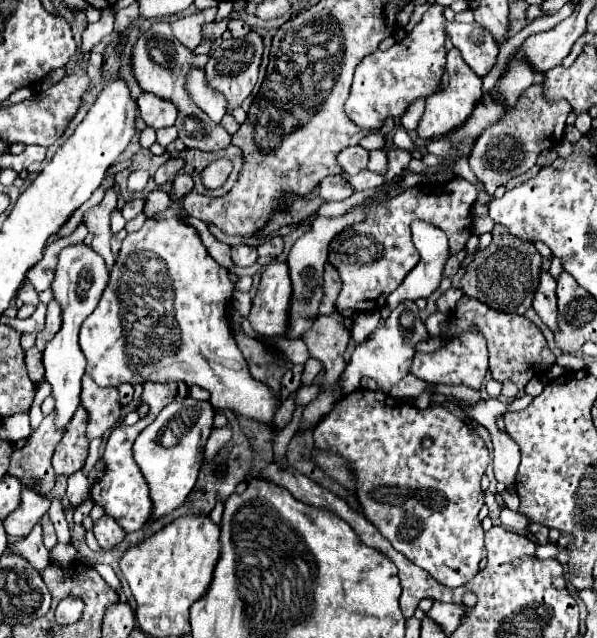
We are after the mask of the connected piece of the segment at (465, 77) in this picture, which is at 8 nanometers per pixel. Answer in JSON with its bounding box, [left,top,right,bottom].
[417,49,481,141]

